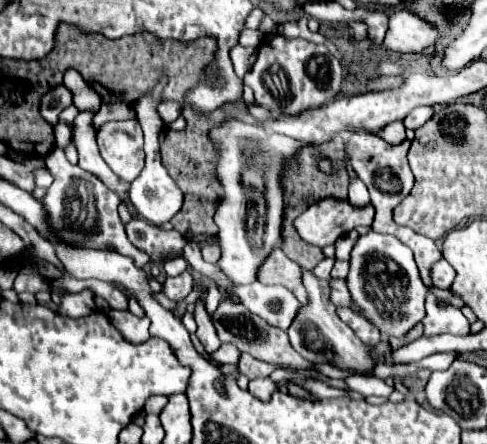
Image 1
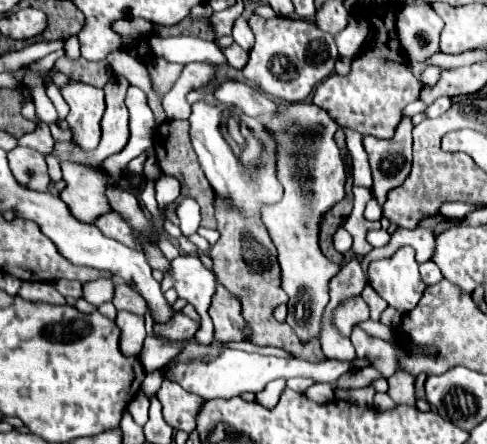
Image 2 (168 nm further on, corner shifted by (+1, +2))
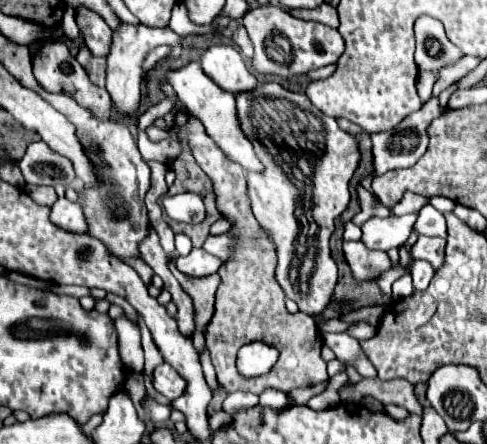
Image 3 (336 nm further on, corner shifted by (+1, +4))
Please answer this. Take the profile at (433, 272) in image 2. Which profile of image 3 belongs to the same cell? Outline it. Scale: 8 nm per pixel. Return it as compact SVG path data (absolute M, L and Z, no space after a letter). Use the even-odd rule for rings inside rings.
M414 261L410 275L412 275L414 289L424 291L430 285L432 277L434 277L434 267L428 261Z

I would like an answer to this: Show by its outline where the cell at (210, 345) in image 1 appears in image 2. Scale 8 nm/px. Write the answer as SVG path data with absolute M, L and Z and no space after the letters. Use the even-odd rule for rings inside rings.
M180 255L172 261L172 273L166 275L161 280L161 290L163 293L170 287L178 291L178 297L186 299L190 305L196 307L196 311L202 317L202 325L196 333L196 341L200 345L212 343L212 323L208 317L208 307L210 299L216 291L216 277L214 273L198 259L198 255ZM166 279L166 283L164 283Z

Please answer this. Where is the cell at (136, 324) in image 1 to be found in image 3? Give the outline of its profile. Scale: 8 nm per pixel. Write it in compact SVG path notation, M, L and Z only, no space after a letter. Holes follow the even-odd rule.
M122 315L114 321L118 331L118 349L120 357L130 371L142 371L144 367L144 353L140 347L140 331L136 321L132 321L128 315Z

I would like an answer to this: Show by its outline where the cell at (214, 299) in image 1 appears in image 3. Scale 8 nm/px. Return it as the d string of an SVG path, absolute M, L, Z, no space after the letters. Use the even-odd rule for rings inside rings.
M180 193L174 197L164 197L166 215L182 223L202 223L206 217L202 197L198 193Z

